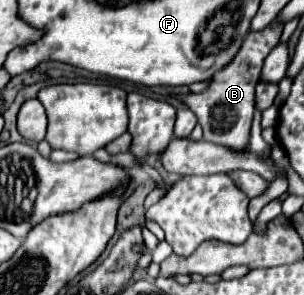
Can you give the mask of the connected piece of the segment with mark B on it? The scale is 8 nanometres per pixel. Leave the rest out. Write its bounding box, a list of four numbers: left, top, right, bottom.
[181,20,283,148]

